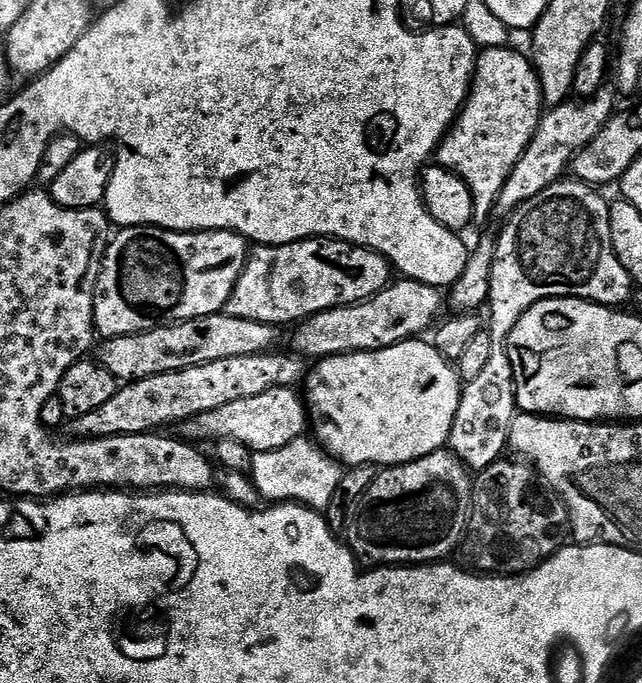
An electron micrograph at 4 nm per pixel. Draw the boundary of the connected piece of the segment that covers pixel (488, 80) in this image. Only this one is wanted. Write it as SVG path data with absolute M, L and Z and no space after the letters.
M486 48L477 55L468 100L434 157L435 163L456 172L470 186L477 221L493 215L498 194L506 186L506 178L510 178L518 158L522 158L530 138L534 138L546 108L531 59L514 48Z

